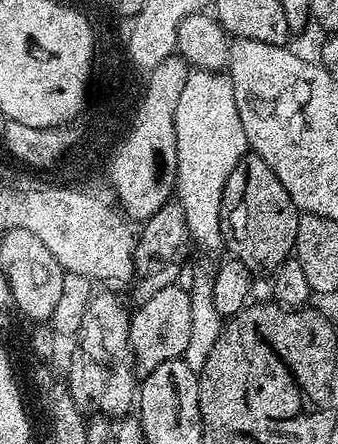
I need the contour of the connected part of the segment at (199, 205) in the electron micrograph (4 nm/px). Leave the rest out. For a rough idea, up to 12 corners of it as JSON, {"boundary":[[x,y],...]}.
{"boundary":[[189,71],[174,114],[191,239],[220,248],[222,194],[249,151],[232,82]]}

